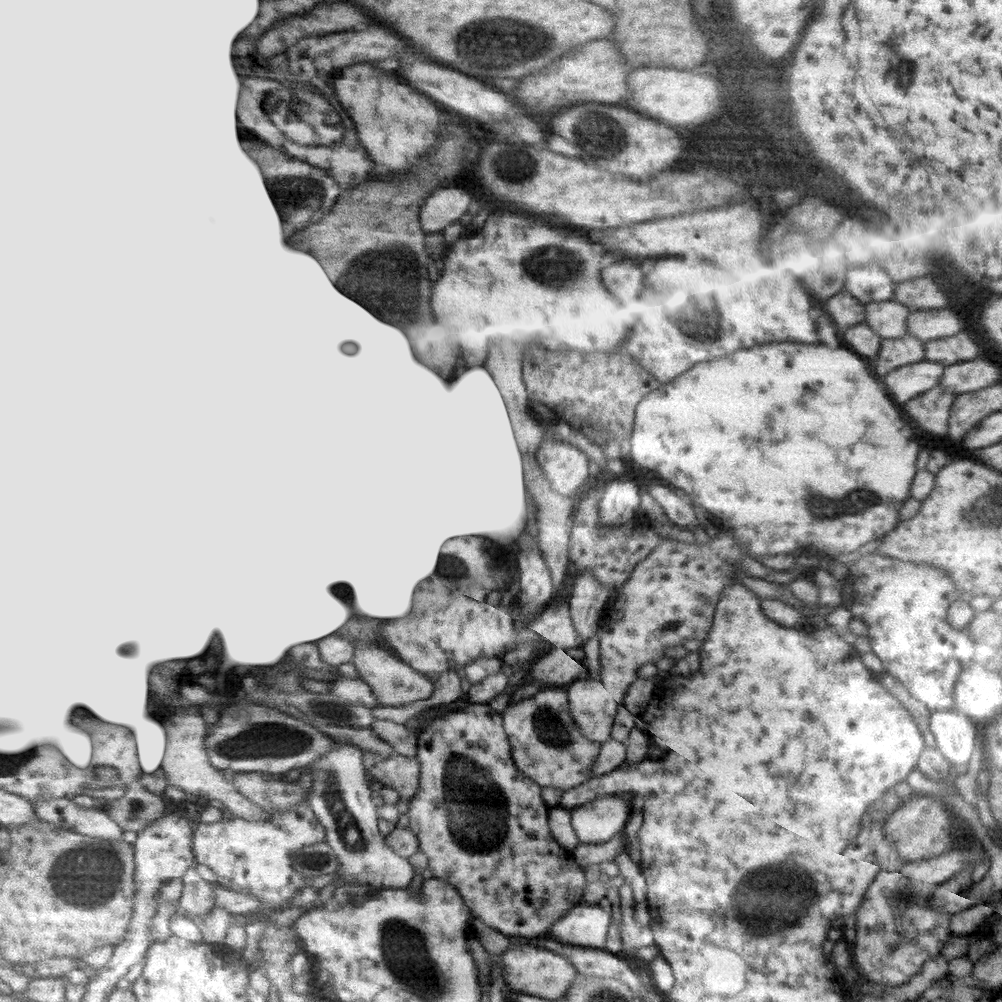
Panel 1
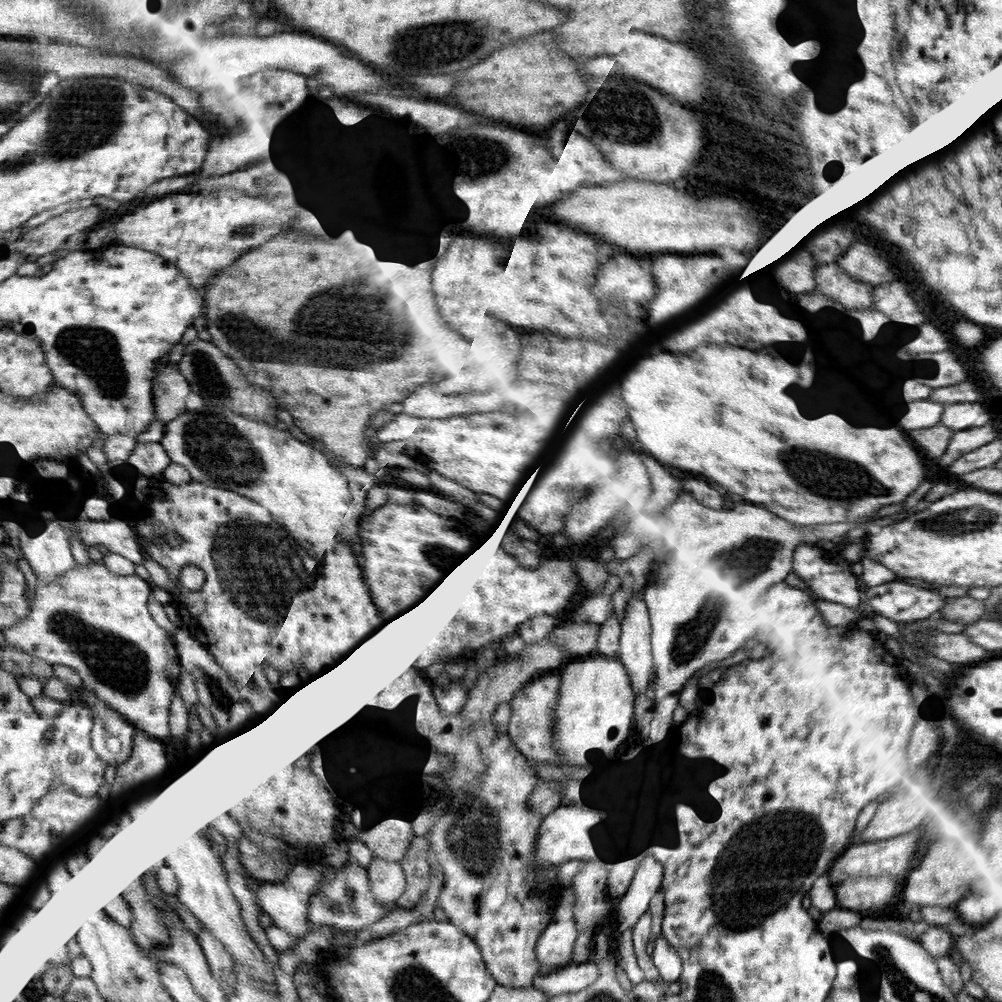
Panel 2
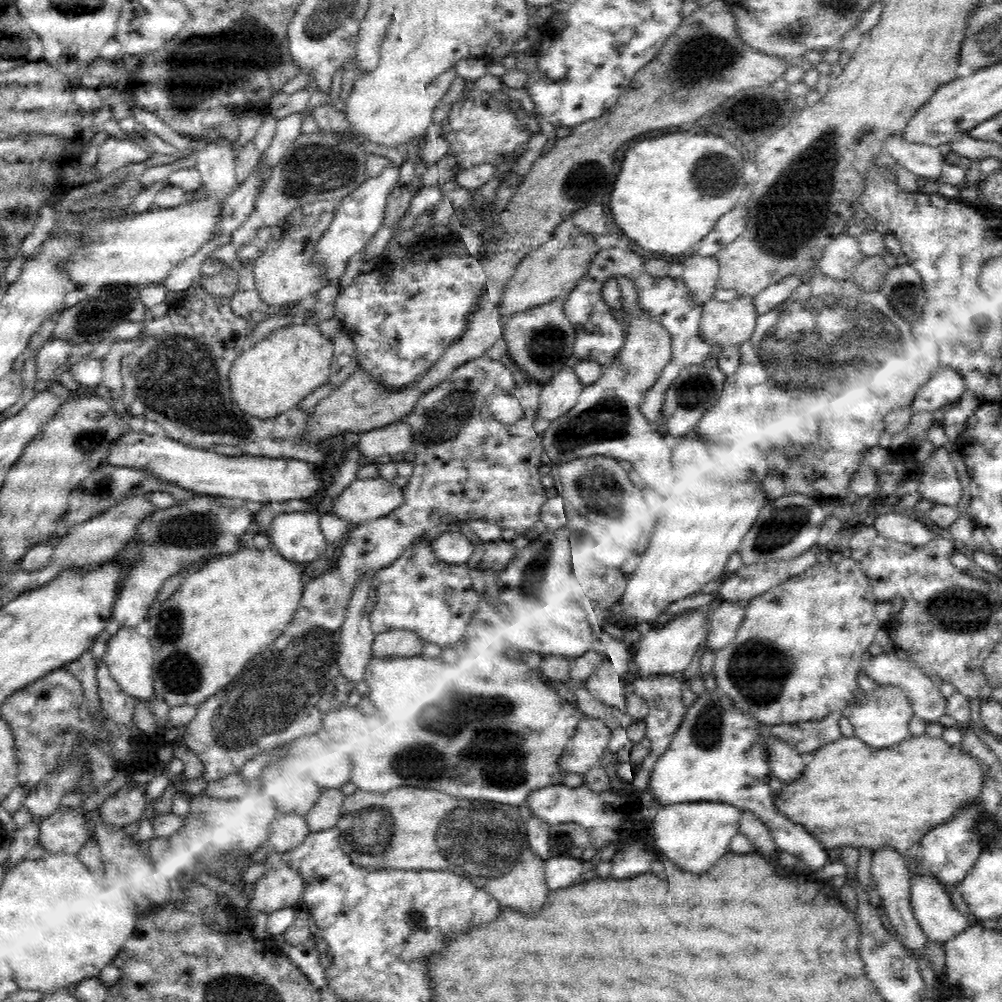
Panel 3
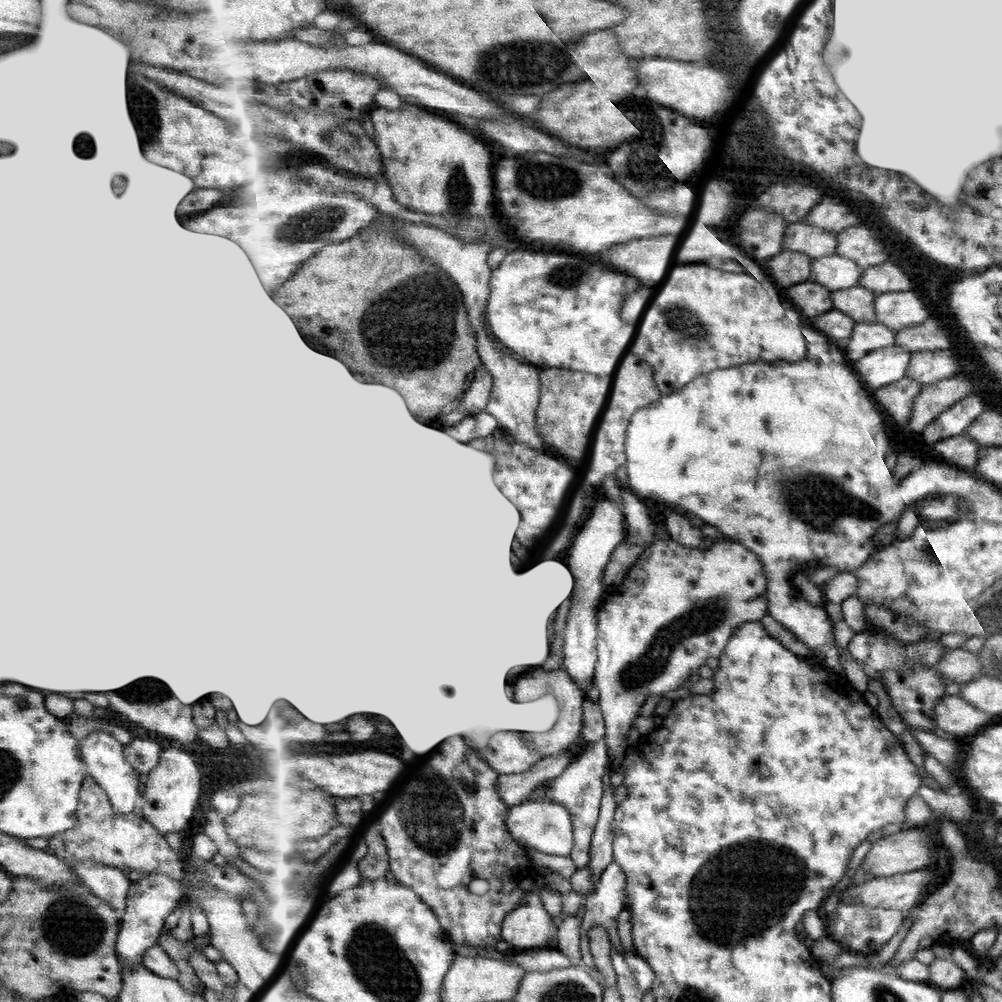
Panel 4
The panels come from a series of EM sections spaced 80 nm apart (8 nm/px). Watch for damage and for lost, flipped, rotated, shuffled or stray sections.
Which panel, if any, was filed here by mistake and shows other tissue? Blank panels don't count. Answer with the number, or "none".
3

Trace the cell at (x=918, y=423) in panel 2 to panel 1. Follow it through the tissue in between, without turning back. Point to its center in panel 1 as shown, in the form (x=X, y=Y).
(x=904, y=383)

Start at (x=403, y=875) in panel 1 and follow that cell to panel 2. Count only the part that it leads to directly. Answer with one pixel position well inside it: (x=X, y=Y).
(x=344, y=907)

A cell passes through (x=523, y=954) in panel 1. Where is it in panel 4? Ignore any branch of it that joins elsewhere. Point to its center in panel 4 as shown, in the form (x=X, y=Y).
(x=473, y=981)

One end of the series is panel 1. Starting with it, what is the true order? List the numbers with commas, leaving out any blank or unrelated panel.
1, 4, 2

